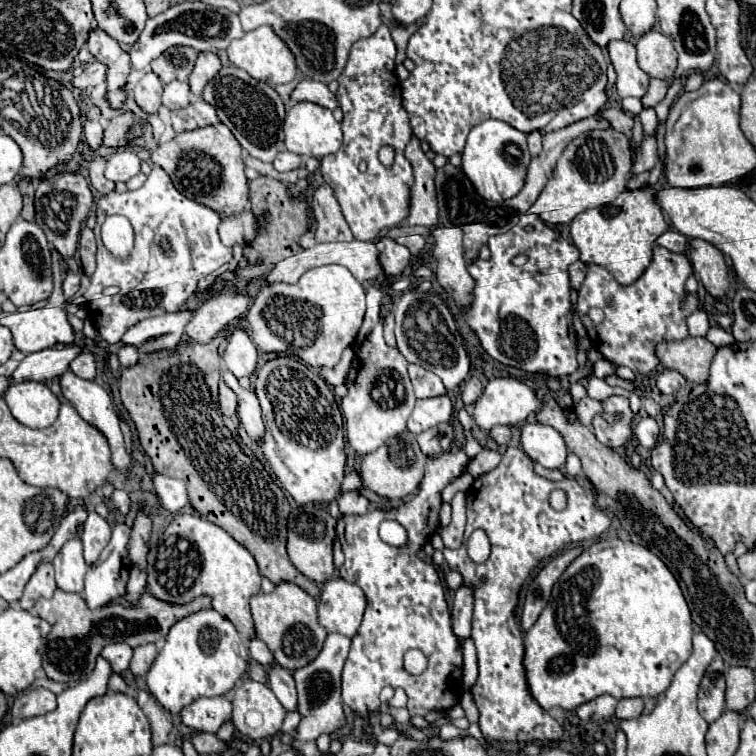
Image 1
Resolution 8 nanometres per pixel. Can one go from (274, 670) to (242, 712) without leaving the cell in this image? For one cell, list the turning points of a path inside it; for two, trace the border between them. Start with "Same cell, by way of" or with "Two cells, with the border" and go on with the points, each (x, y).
Two cells, with the border (267, 683), (271, 691), (275, 693), (276, 698), (281, 702), (281, 705), (288, 712)

